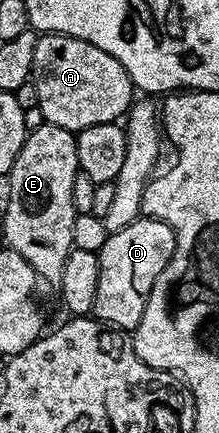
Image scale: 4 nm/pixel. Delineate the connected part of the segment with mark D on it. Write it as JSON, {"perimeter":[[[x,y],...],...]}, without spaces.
{"perimeter":[[[138,217],[130,226],[114,230],[108,235],[99,251],[99,288],[95,288],[95,304],[92,317],[97,321],[115,326],[119,330],[136,330],[143,320],[143,308],[159,272],[167,268],[175,252],[175,236],[166,222],[158,218]]]}

